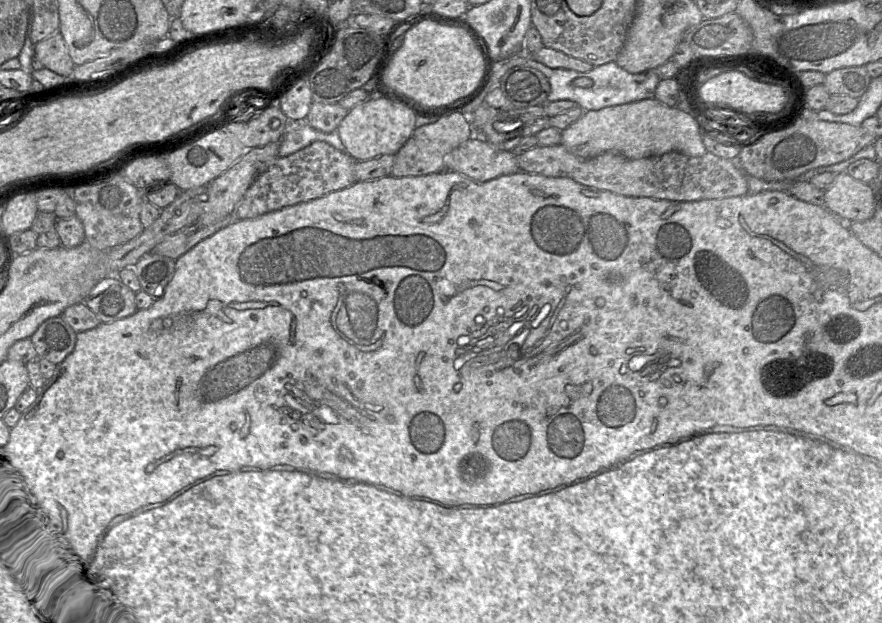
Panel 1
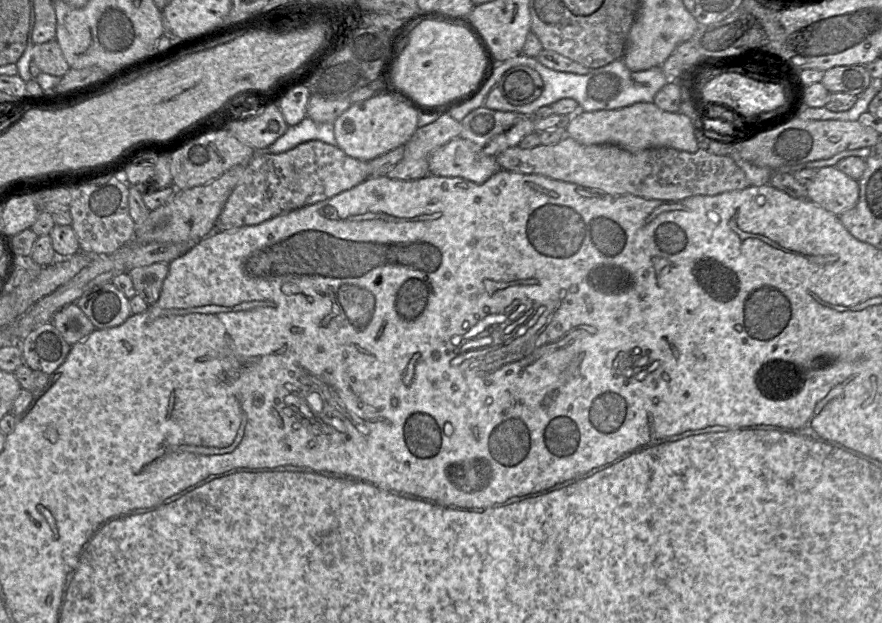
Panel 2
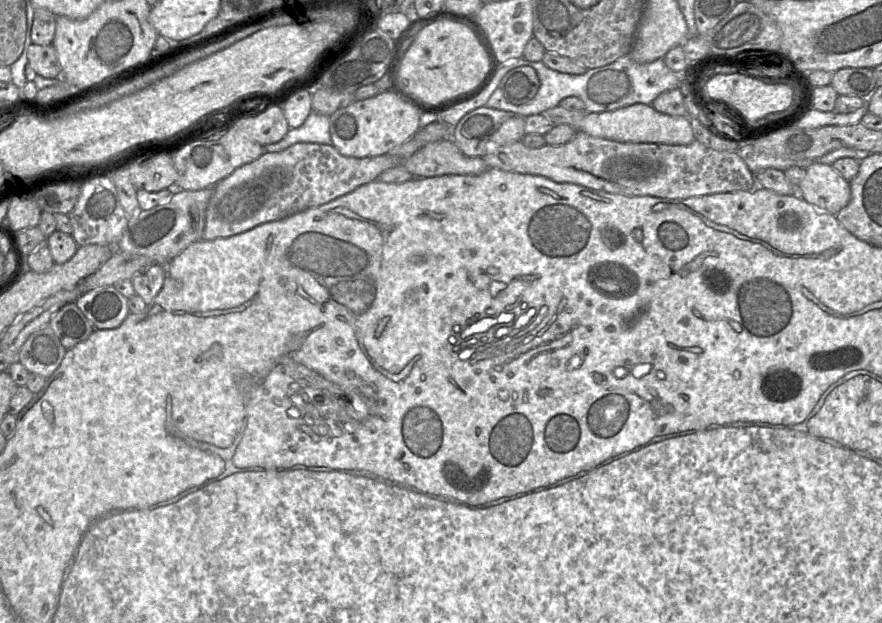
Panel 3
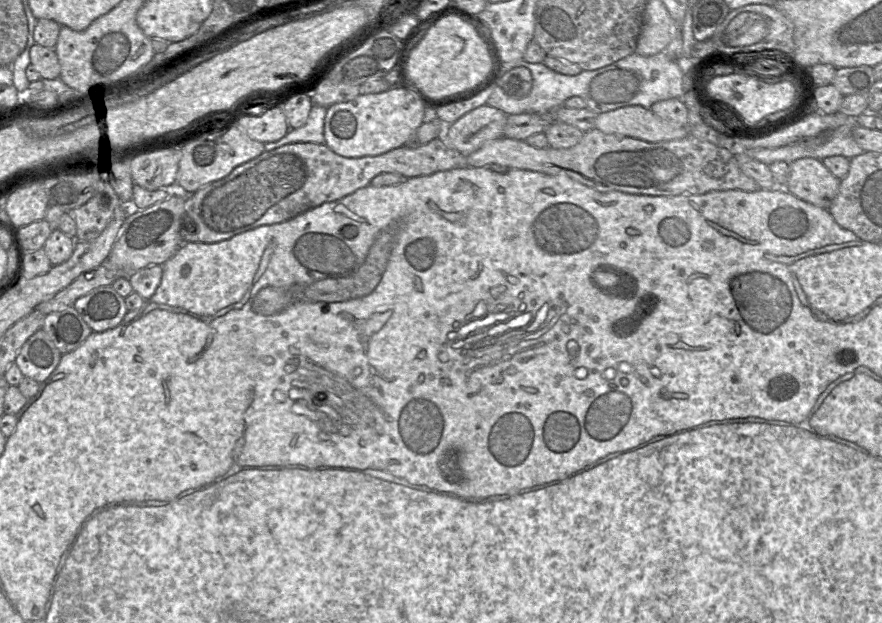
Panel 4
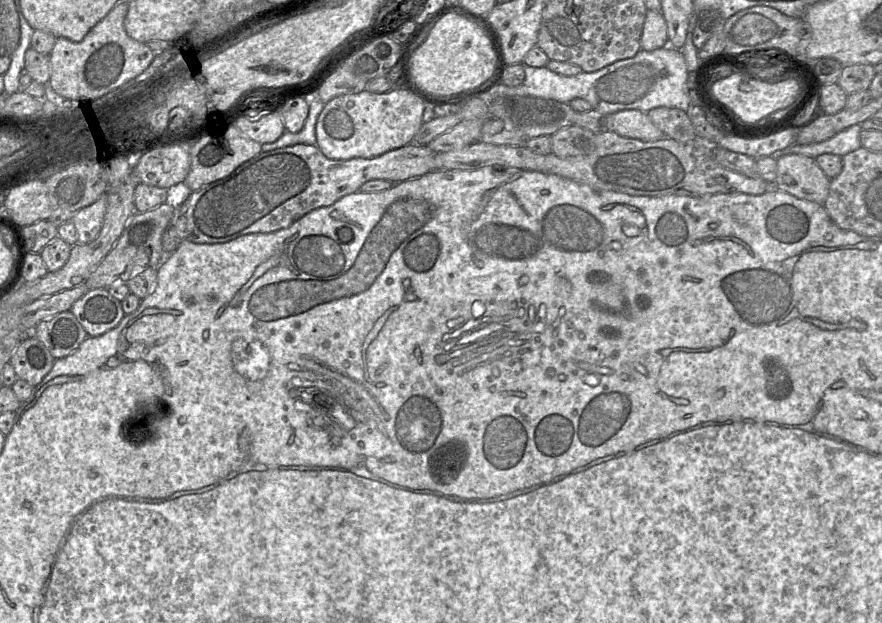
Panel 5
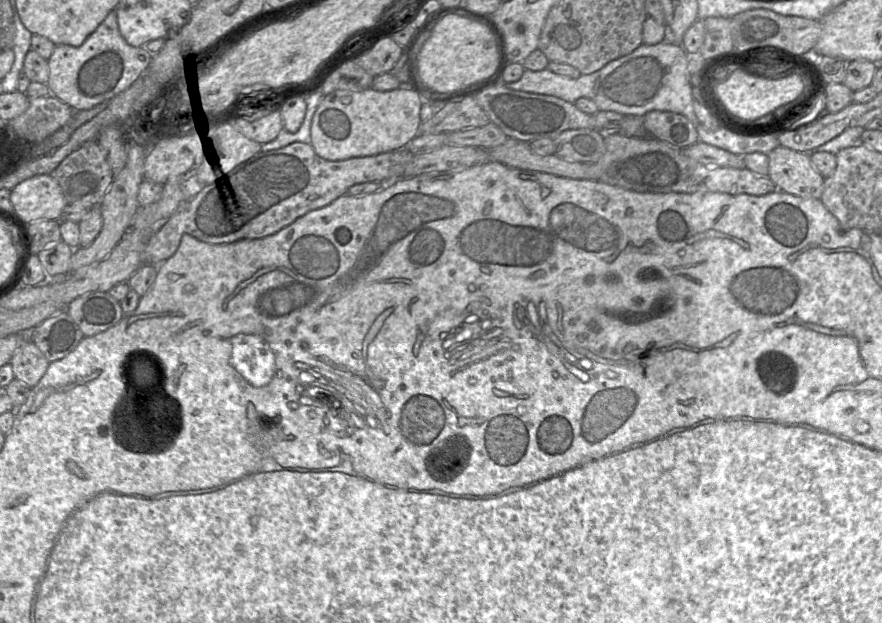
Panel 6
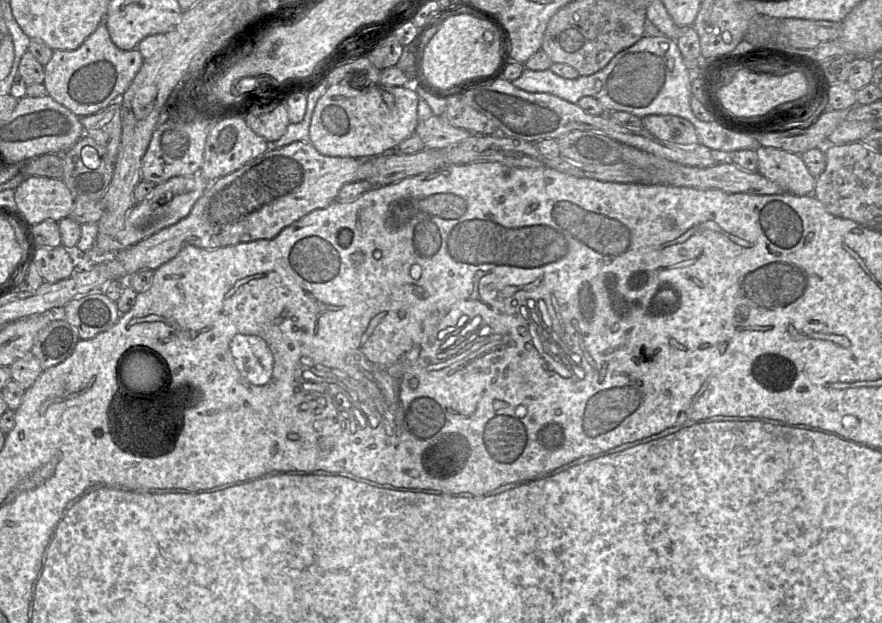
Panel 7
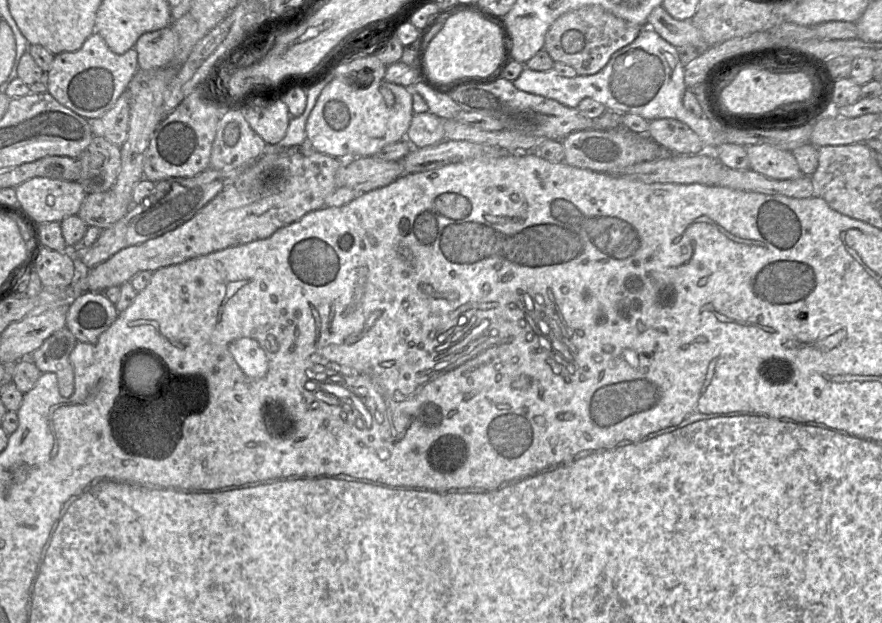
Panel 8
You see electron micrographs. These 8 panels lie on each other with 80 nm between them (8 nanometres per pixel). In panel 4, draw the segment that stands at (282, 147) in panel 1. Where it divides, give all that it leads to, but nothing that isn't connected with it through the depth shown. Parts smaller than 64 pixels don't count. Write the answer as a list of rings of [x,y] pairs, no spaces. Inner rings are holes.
[[[313,105],[306,123],[297,129],[289,129],[289,132],[276,142],[264,144],[265,152],[272,151],[286,144],[315,143],[325,144],[324,121],[327,108]]]

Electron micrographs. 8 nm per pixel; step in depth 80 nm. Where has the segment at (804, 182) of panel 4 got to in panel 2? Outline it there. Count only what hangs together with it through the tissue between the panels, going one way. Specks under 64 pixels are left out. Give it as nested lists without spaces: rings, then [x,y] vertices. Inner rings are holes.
[[[836,166],[819,168],[807,192],[809,200],[835,215],[853,208],[859,200],[858,181]]]

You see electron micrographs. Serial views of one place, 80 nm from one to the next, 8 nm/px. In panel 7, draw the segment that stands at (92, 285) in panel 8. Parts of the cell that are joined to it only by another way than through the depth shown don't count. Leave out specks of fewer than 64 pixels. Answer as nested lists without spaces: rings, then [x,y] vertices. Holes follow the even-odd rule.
[[[292,142],[282,148],[268,149],[239,170],[214,182],[209,182],[190,213],[178,223],[116,253],[115,257],[123,265],[127,279],[141,270],[155,271],[176,257],[185,245],[202,249],[217,249],[244,242],[273,239],[284,228],[310,212],[328,207],[337,199],[340,189],[345,184],[367,179],[370,171],[371,162],[369,160],[325,156],[319,153],[310,142]]]

